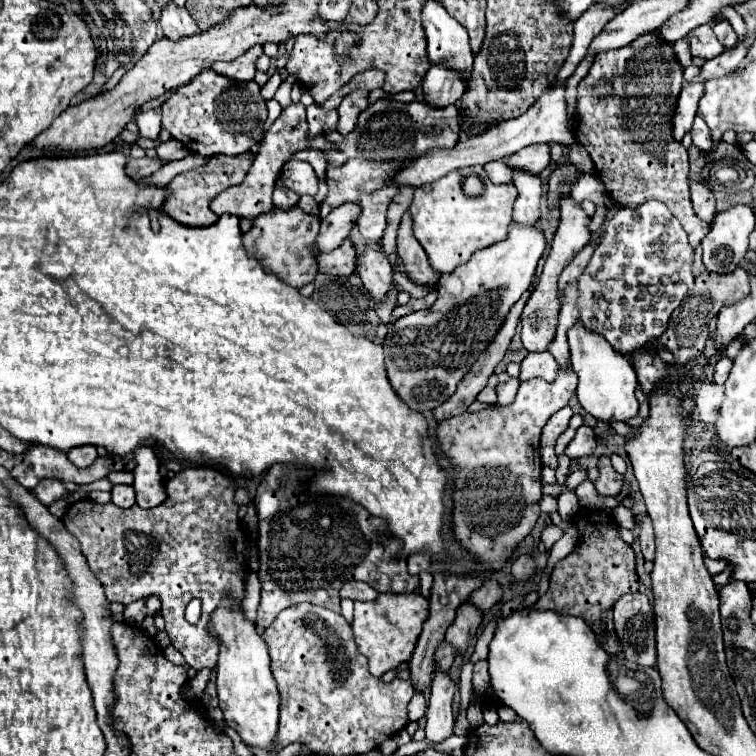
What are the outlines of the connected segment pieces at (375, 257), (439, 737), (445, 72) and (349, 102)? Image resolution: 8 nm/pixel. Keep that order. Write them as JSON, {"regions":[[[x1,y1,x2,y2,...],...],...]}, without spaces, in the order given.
{"regions":[[[367,246,363,252,357,254,357,274,361,276,365,290,375,300,383,300,393,280,393,268,387,256]],[[437,672,431,684,431,698,427,706,427,726,425,726,425,736,431,742,445,742,447,738,453,736,453,694,455,694,455,684,449,678,449,674]],[[437,62,429,68,423,80,423,94,427,96,427,102,435,108,445,108,449,104,455,104,463,92,465,92,465,78,461,72,449,68,445,62]],[[355,88,351,94,347,94,341,102,341,106,337,108,339,112,339,124,337,130,339,132,351,132,351,128,355,128,355,120,359,116,359,112,363,108,367,108,367,100,369,100,369,90,361,90]]]}

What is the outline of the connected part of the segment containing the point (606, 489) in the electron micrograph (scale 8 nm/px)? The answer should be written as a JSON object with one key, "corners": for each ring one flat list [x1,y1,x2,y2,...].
{"corners":[[607,456,599,458,599,480,595,482,595,488,601,496,617,496,623,488,623,474,615,472]]}

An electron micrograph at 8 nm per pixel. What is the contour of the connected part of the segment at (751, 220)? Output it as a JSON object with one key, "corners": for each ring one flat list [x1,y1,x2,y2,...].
{"corners":[[735,204,717,212,711,222,711,232,701,240,703,264,713,272,733,272,743,260,749,244,749,234,755,230,755,214,745,204]]}

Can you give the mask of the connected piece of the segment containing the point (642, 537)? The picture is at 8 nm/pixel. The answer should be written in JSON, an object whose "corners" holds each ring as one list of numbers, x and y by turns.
{"corners":[[647,514,639,516,639,544,645,560,653,560,655,556,655,542,653,542,653,528]]}

